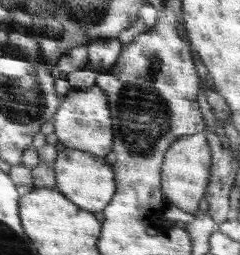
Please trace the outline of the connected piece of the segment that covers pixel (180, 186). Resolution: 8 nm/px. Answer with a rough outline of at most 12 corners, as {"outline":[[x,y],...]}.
{"outline":[[203,133],[166,152],[168,202],[191,214],[207,200],[211,140]]}

